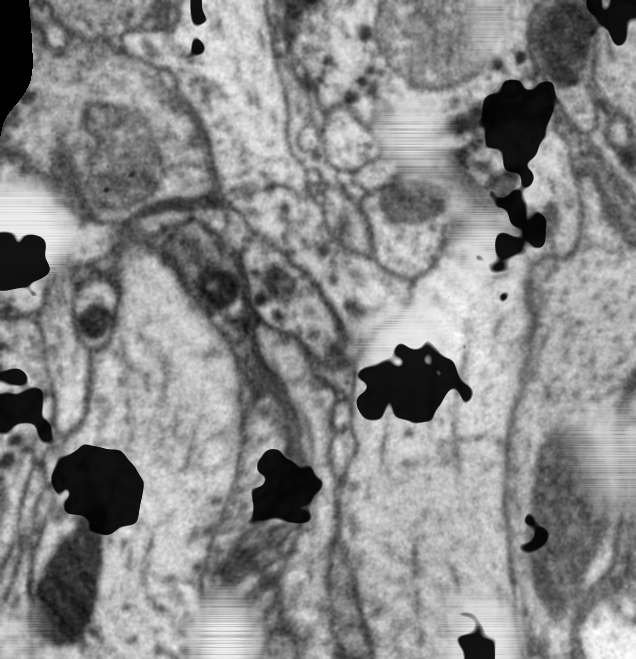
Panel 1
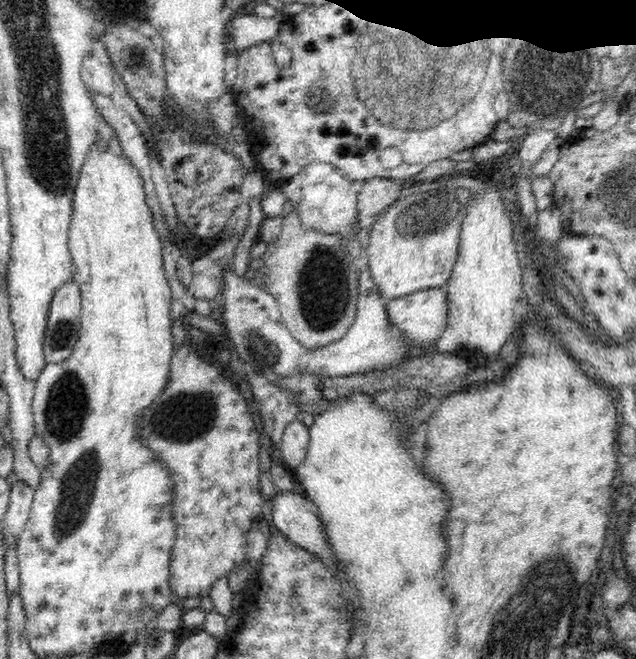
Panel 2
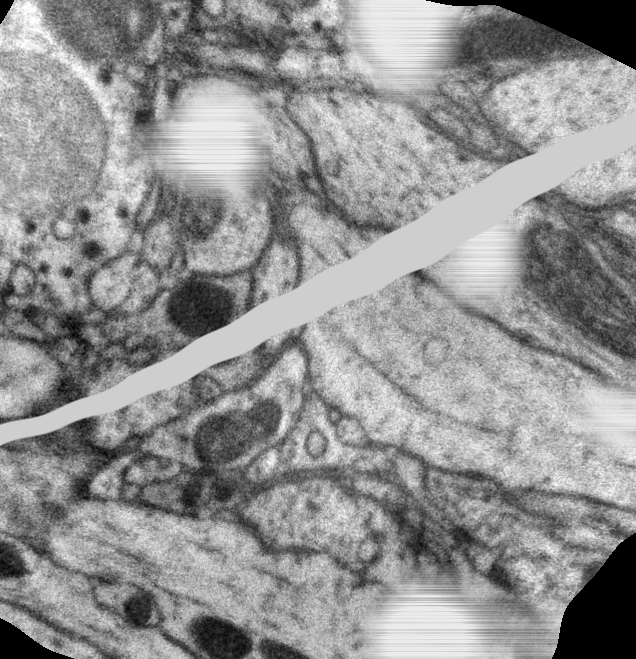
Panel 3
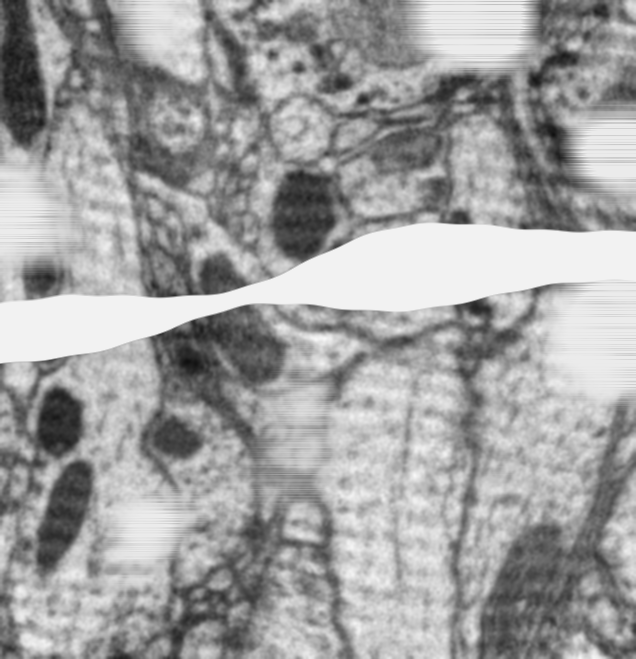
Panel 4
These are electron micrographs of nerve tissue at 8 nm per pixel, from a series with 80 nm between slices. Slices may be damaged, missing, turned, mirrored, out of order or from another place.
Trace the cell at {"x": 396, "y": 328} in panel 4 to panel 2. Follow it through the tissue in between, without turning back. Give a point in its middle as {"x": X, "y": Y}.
{"x": 424, "y": 315}

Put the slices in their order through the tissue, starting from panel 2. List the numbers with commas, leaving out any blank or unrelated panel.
2, 4, 3, 1

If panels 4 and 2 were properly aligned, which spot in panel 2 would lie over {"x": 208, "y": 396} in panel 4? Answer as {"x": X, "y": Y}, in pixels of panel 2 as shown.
{"x": 218, "y": 376}

